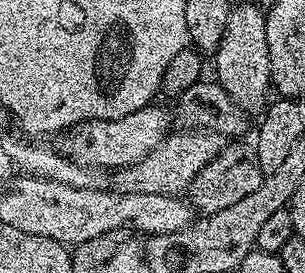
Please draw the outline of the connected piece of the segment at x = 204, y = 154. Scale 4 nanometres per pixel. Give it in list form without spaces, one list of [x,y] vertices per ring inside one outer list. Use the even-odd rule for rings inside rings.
[[[181,129],[170,134],[143,161],[130,167],[119,167],[112,172],[112,186],[123,193],[148,195],[176,195],[188,192],[197,174],[227,146],[226,136],[204,129]]]

